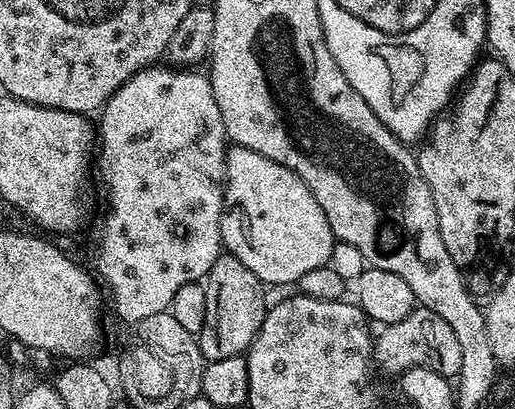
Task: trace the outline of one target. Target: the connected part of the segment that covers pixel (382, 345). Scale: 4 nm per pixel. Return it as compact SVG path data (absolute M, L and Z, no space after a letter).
M416 306L415 310L405 317L405 321L388 323L383 331L373 339L373 363L387 375L398 377L409 369L433 369L433 373L441 373L448 377L458 376L461 369L461 344L449 326L445 317L437 317L429 309Z

